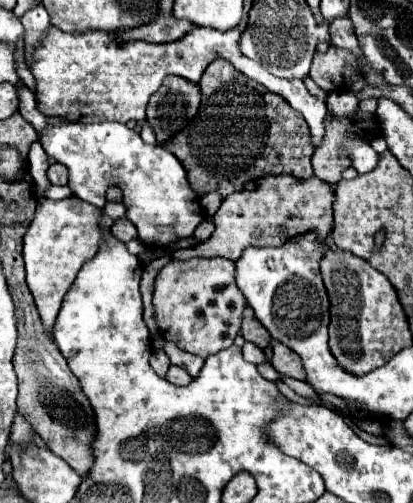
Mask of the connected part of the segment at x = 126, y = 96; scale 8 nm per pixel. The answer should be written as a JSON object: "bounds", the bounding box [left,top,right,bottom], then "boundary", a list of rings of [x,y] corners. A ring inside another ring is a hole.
{"bounds":[30,26,326,146],"boundary":[[[50,26],[50,30],[46,32],[46,42],[42,42],[42,46],[38,46],[38,50],[34,50],[34,58],[30,62],[30,72],[36,80],[36,102],[38,102],[38,110],[48,116],[48,118],[64,118],[70,122],[80,122],[80,124],[90,124],[90,122],[106,122],[106,120],[114,120],[114,122],[142,122],[144,120],[144,108],[148,104],[148,98],[160,88],[162,80],[168,74],[176,74],[182,76],[190,82],[200,82],[202,72],[206,70],[206,66],[216,60],[216,58],[226,58],[232,62],[232,66],[236,70],[240,70],[244,76],[264,84],[270,92],[282,96],[294,110],[298,110],[304,120],[310,126],[312,132],[312,144],[320,146],[322,138],[324,138],[324,118],[326,118],[326,102],[314,98],[302,80],[282,80],[272,76],[262,64],[246,58],[240,52],[240,30],[210,30],[210,28],[196,28],[190,34],[186,34],[184,38],[176,40],[176,42],[168,42],[168,44],[148,44],[142,40],[118,40],[118,32],[114,34],[102,34],[102,30],[86,30],[86,34],[62,34],[62,30],[58,30],[56,26]]]}

